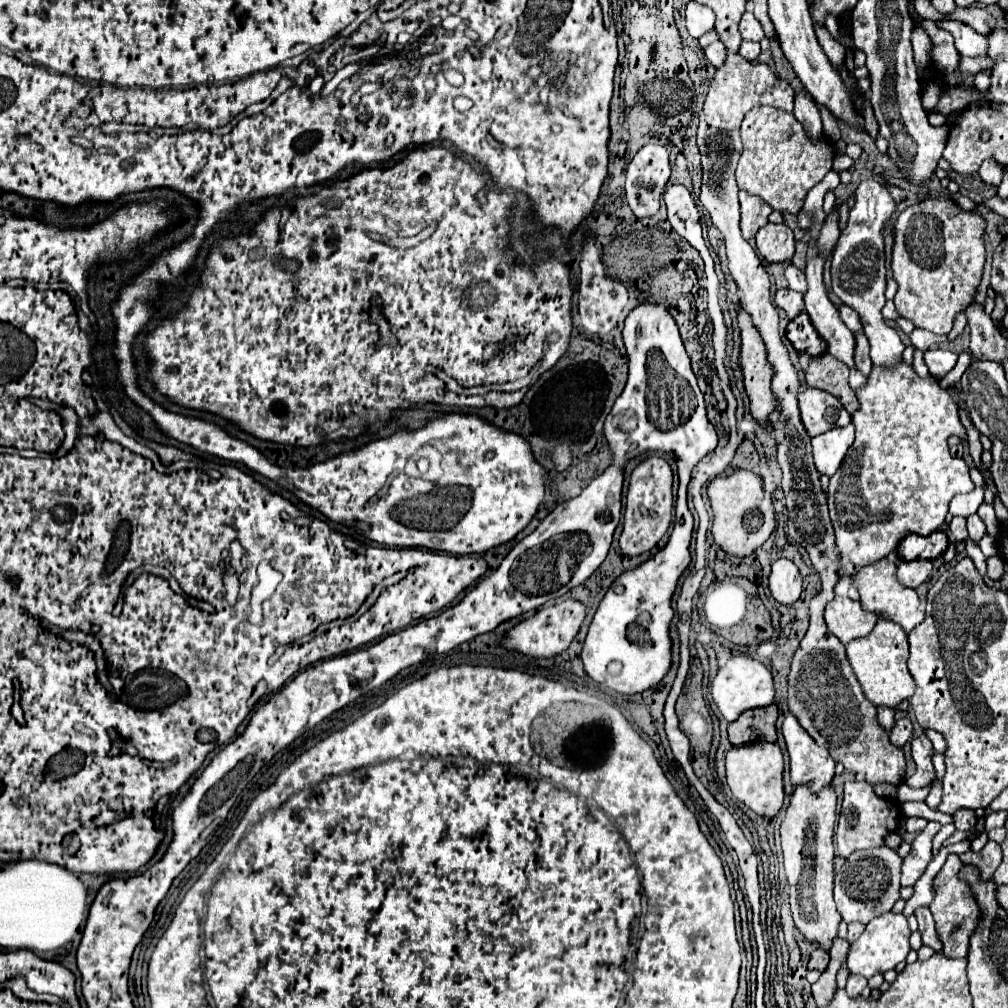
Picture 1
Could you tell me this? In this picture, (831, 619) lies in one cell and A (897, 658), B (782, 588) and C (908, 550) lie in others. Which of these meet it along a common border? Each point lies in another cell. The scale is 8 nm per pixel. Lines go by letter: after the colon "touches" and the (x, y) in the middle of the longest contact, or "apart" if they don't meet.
A: touches (865, 634)
B: apart
C: apart

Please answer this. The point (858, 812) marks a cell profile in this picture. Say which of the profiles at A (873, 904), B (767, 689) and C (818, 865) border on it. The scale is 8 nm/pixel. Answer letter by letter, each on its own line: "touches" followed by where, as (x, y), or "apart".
A: touches (864, 849)
B: apart
C: touches (835, 825)

